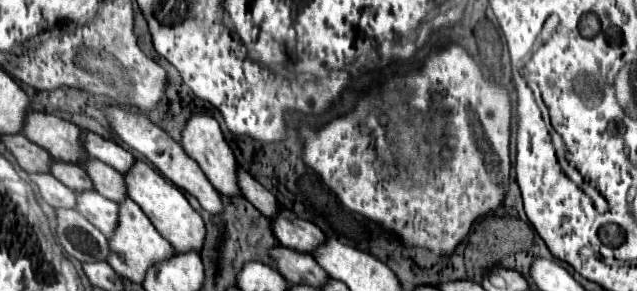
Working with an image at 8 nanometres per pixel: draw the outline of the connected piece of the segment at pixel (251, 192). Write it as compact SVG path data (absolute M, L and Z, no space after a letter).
M237 167L237 183L241 189L241 195L245 199L249 199L265 217L273 217L273 213L277 213L277 199L261 185L257 183L243 167Z

